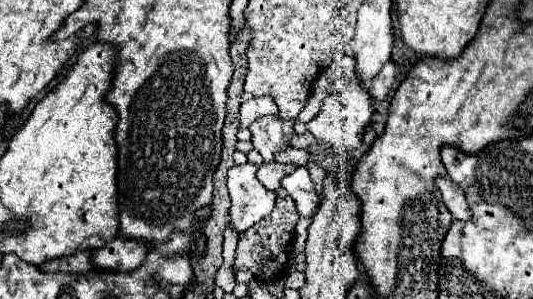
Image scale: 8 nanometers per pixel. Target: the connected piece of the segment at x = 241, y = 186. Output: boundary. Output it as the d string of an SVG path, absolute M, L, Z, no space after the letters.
M243 164L233 166L227 174L227 188L231 196L229 228L235 232L249 230L255 222L265 218L277 200L277 194L267 190L255 176L257 166Z

